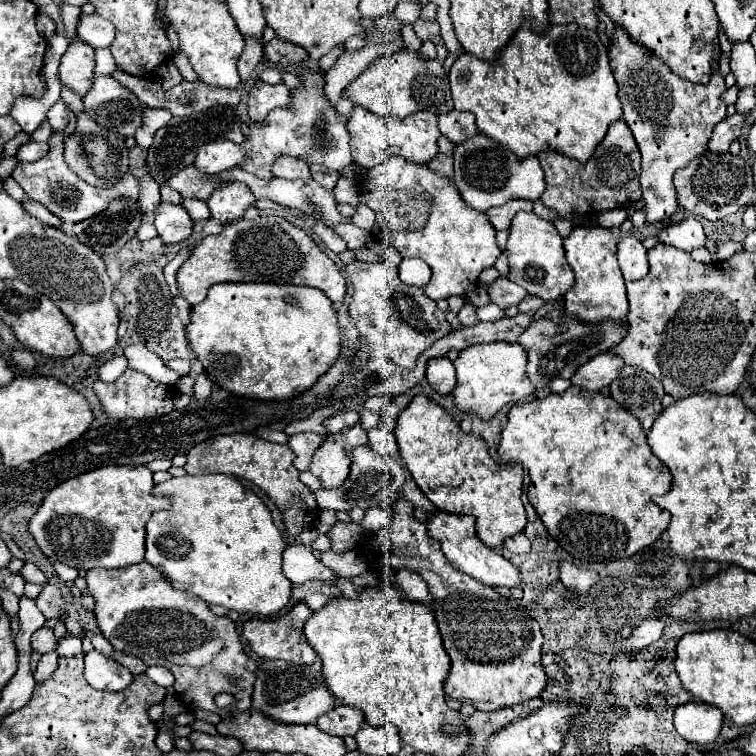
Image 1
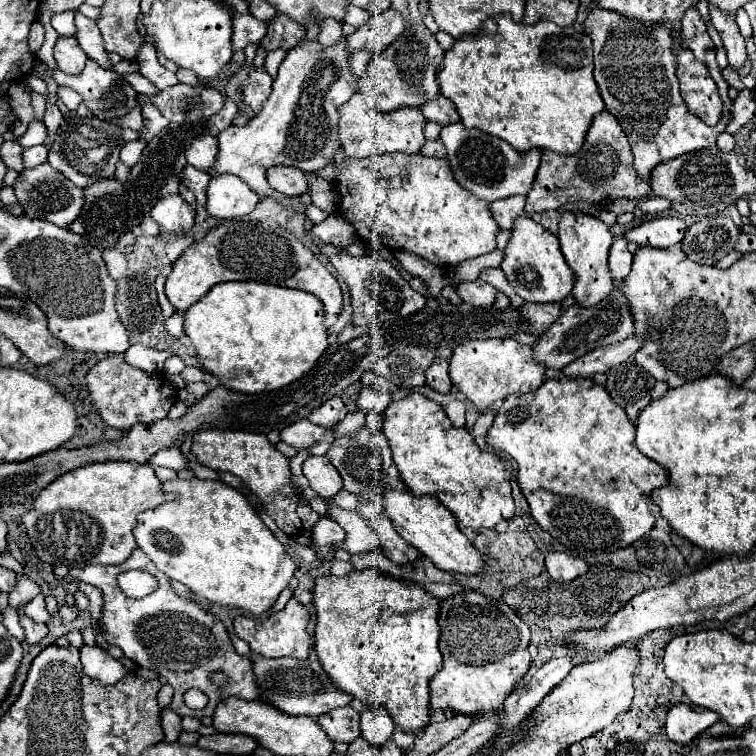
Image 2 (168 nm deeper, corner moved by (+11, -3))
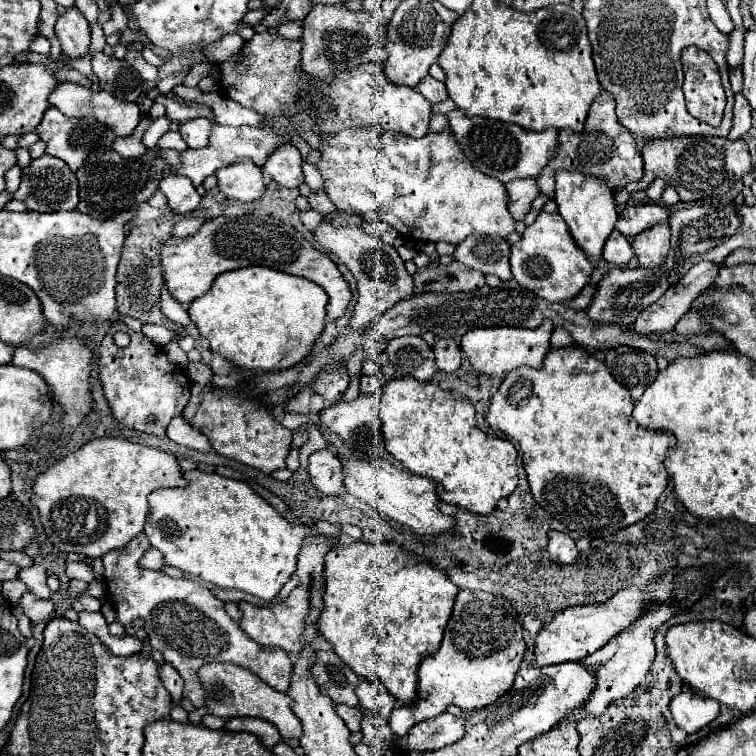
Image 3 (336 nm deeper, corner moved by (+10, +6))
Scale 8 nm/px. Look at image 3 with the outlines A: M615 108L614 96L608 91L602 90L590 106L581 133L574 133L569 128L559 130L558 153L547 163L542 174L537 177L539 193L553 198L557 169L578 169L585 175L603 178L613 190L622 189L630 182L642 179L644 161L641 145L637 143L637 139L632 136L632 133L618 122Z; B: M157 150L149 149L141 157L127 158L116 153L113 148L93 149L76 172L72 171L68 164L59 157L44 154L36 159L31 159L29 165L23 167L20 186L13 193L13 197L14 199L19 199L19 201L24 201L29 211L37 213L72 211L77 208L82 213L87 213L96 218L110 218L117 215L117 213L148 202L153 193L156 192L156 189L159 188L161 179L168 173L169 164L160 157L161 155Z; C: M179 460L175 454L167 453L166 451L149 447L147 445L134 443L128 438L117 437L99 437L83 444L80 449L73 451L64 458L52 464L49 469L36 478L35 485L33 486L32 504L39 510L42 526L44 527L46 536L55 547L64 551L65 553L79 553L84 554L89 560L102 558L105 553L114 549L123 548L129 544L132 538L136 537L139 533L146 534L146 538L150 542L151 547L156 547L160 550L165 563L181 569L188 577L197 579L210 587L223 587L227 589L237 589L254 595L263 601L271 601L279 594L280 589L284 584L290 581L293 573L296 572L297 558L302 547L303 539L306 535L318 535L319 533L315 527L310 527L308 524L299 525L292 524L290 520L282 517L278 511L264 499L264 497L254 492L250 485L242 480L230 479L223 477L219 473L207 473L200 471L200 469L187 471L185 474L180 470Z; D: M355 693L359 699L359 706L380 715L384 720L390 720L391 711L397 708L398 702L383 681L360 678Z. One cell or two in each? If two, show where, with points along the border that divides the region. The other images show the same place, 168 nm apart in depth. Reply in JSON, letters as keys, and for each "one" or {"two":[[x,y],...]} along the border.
{"A":"one","B":{"two":[[75,172],[74,174],[78,182],[77,207]]},"C":{"two":[[184,474],[186,483],[183,486],[158,487],[147,497],[148,511],[143,532]]},"D":"one"}

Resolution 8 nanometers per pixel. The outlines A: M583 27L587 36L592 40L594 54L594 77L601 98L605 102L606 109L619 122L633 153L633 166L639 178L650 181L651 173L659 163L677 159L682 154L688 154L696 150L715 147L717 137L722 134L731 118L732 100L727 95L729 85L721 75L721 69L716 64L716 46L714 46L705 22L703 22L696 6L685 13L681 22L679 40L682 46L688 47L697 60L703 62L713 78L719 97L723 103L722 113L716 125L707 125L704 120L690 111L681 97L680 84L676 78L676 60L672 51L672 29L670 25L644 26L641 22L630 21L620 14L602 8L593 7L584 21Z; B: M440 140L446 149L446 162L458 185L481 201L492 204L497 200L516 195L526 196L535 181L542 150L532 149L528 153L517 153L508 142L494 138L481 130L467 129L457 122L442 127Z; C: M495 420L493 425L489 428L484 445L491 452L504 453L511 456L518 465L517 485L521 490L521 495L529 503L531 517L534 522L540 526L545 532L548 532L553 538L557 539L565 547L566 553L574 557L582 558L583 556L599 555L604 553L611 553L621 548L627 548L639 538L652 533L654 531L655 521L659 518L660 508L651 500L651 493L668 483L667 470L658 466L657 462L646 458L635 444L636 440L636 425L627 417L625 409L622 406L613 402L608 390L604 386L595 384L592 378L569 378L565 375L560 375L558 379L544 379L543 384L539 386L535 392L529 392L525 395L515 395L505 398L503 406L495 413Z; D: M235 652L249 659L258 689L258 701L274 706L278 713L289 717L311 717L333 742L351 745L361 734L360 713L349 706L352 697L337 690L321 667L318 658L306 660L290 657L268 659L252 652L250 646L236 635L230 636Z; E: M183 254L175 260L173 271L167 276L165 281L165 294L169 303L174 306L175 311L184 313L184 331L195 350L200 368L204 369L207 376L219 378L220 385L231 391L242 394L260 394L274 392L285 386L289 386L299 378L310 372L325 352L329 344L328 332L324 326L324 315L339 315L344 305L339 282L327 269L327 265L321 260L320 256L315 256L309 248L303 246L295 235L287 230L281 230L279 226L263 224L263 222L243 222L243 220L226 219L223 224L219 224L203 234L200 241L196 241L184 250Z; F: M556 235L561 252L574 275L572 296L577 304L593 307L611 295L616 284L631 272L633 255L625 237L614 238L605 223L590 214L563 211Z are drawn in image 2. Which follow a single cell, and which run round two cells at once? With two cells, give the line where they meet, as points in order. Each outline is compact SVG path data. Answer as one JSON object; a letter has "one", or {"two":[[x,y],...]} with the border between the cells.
{"A":"one","B":"one","C":"one","D":{"two":[[348,705],[334,707],[328,712],[322,713],[317,719]]},"E":{"two":[[183,312],[215,283],[230,280],[254,280],[308,291],[321,302],[326,313]]},"F":{"two":[[614,238],[607,254],[607,267],[615,284]]}}

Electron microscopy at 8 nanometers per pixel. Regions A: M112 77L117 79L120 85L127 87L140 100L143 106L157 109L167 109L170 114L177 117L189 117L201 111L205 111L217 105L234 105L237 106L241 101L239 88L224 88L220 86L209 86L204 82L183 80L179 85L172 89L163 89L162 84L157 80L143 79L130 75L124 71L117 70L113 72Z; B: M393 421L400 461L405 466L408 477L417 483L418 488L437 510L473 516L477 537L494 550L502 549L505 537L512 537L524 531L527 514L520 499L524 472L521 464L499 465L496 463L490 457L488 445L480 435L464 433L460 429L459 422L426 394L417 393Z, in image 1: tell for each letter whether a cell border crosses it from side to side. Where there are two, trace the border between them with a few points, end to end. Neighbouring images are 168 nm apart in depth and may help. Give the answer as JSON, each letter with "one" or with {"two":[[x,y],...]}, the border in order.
{"A":"one","B":"one"}

